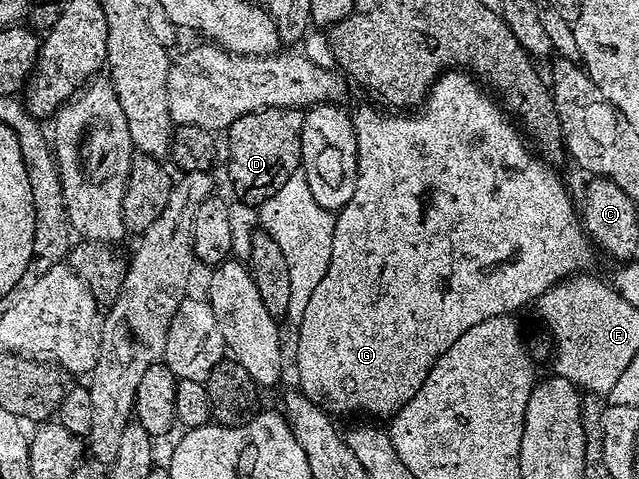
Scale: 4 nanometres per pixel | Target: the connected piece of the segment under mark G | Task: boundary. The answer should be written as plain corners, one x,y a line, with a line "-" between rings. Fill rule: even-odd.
458,69
441,74
434,85
432,85
432,89
429,90
427,98
424,99
422,110
425,110
425,114
416,114
420,112
388,112
392,114
383,114
382,111
375,110
372,106
364,106
360,111
355,111
352,114
352,123
354,124
354,132
356,133
356,183
354,184
354,196
350,196
348,203
335,215
336,223
334,224
334,240
332,241
332,259
328,265
326,276
322,276
322,280
318,280
318,288
314,288
314,293
310,295
310,304
306,304
306,312
301,316
298,323
300,335
296,338
296,374
300,377
299,389
307,398
311,398
317,404
332,402
332,406
336,410
369,410
372,414
391,416
397,410
402,409
412,399
414,392
418,392
418,388
422,388
422,384
426,380
430,368
434,368
434,364
446,352
446,348
450,348
450,344
454,344
454,340
458,340
458,336
462,336
462,332
474,328
474,324
482,324
482,320
515,315
517,313
515,310
522,309
527,302
535,303
552,286
563,282
565,278
589,269
588,250
590,251
590,239
585,234
583,225
578,217
574,198
572,202
567,188
564,187
563,180
552,171
555,169
545,159
533,153
529,143
526,141
525,135
518,129
517,123
513,121
508,111
504,109
503,105
473,75

